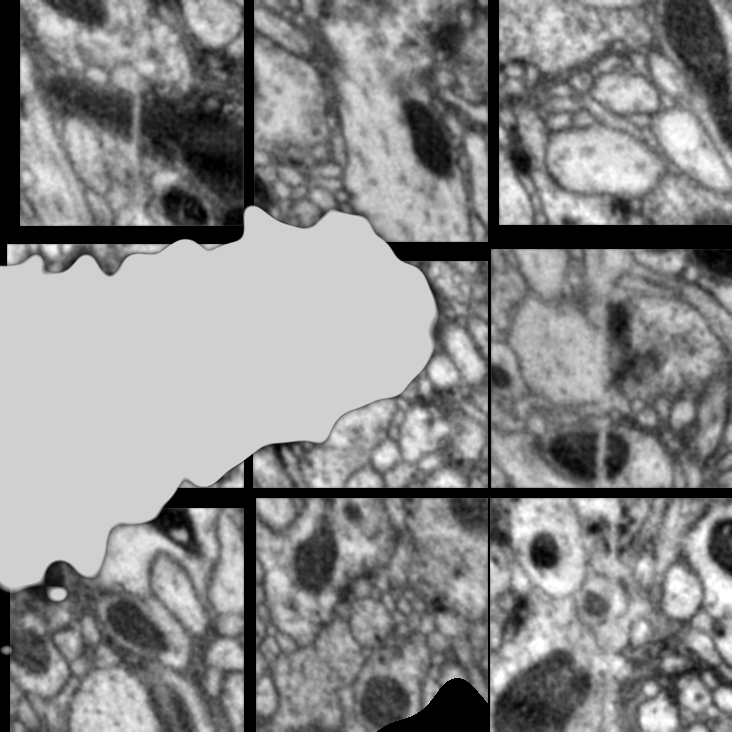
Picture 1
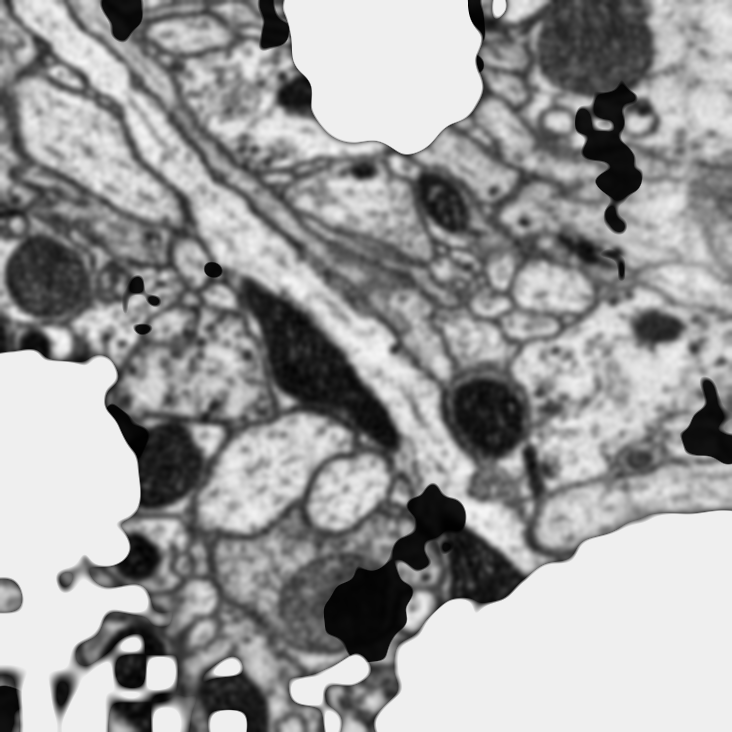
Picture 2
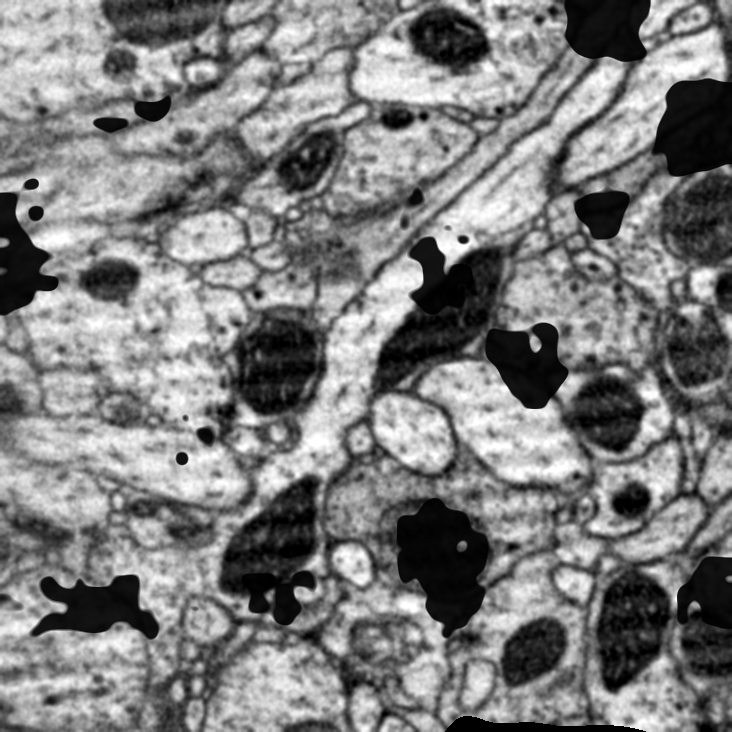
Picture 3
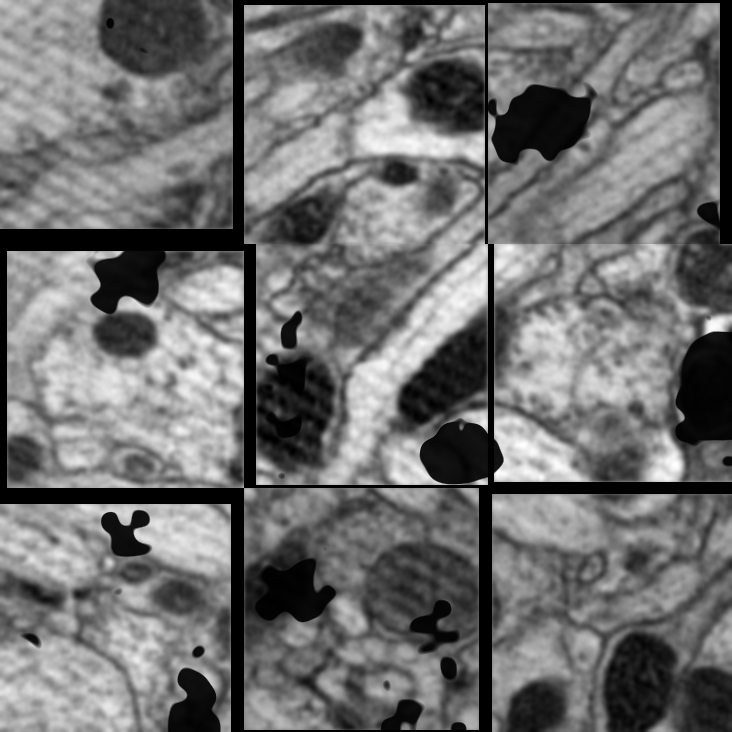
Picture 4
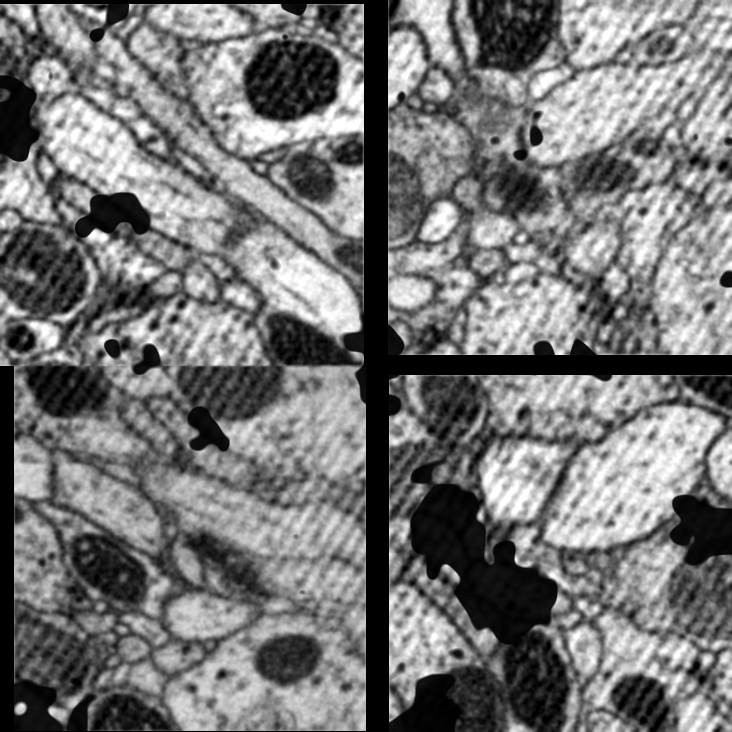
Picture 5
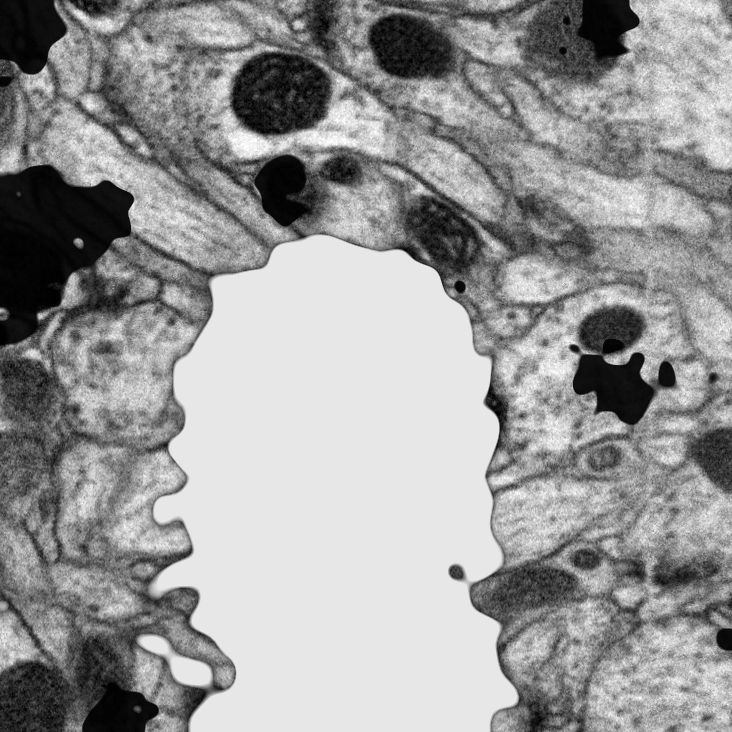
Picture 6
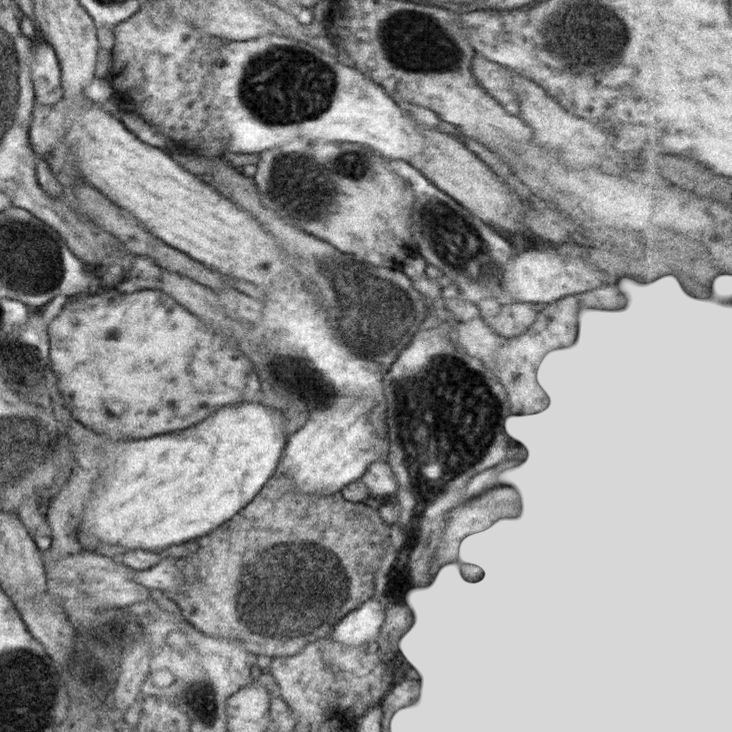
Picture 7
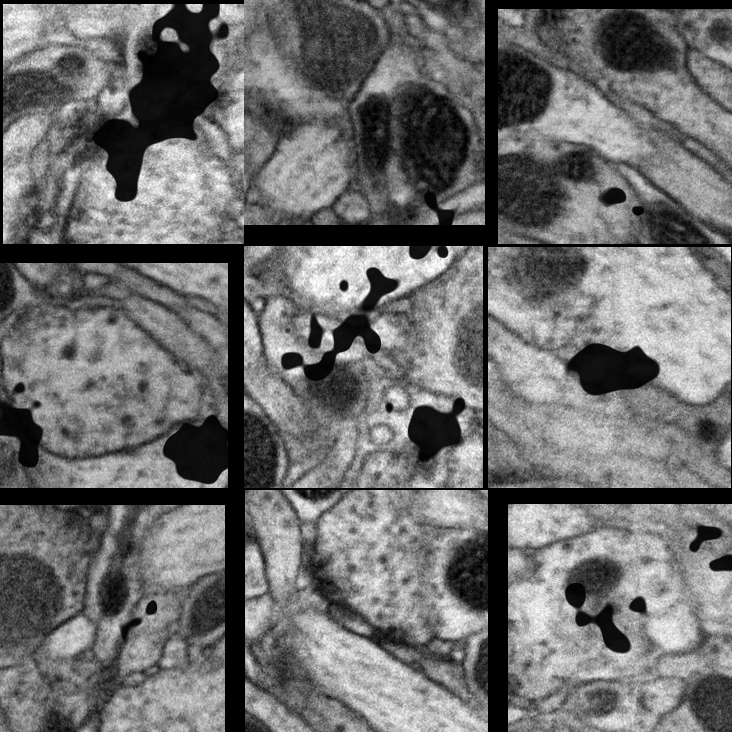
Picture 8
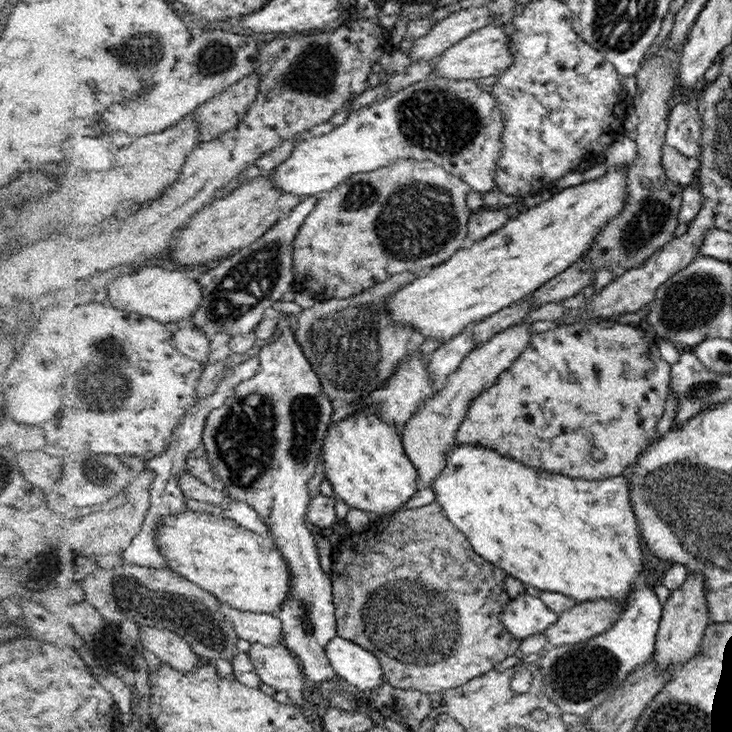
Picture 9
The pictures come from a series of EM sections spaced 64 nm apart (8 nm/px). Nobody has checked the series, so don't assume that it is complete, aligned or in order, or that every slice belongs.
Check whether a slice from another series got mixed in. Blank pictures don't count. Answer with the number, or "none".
1

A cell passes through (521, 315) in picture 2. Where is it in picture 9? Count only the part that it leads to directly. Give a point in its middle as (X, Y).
(192, 342)

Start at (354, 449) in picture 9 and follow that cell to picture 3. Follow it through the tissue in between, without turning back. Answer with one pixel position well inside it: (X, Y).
(419, 435)

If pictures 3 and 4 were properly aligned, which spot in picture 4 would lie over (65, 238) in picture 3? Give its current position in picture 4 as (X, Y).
(80, 292)

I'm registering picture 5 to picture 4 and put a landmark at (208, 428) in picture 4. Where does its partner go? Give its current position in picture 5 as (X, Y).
(585, 14)

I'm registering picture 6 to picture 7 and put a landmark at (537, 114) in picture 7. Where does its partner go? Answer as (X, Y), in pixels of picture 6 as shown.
(533, 115)

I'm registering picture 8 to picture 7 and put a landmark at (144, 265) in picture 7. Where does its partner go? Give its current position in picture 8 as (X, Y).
(94, 283)

